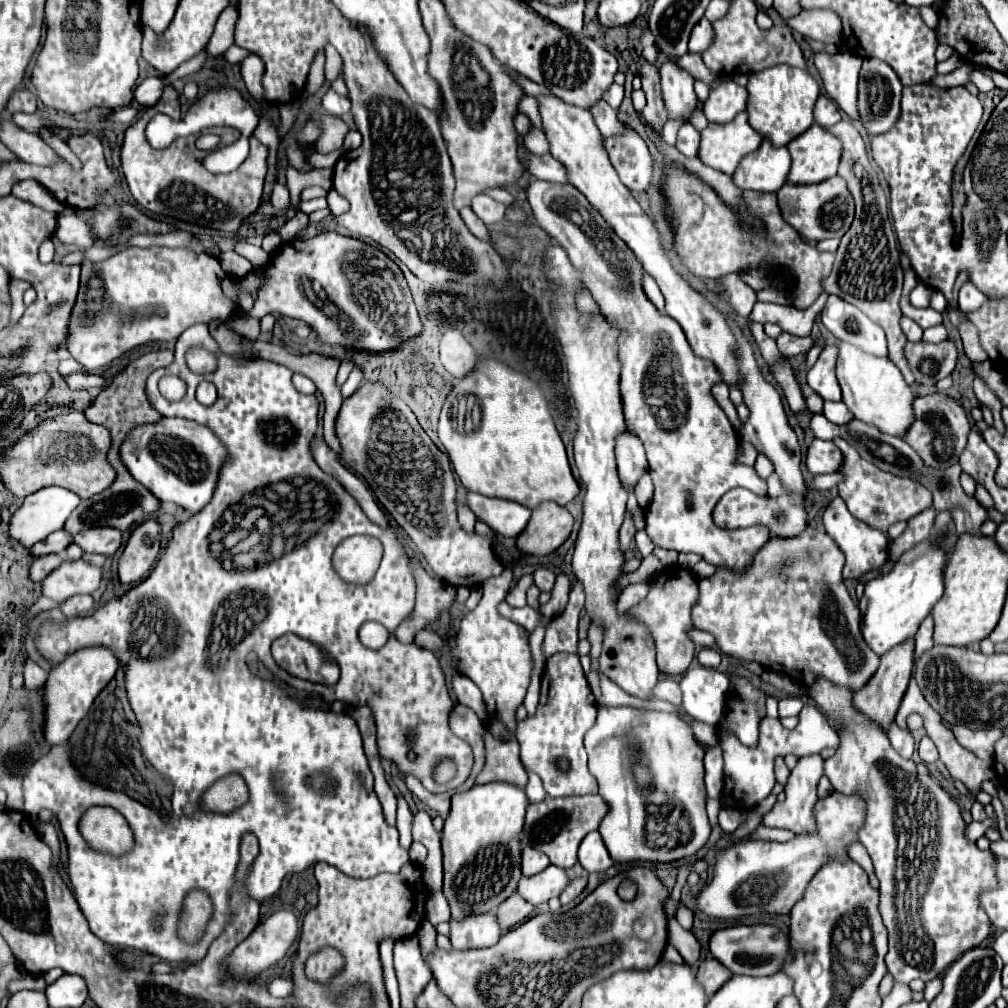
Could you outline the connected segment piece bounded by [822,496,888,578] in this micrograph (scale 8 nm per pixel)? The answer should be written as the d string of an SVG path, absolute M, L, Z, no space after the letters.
M840 496L834 498L834 500L828 504L828 508L826 508L826 512L824 512L822 518L824 518L826 532L838 542L838 546L842 548L842 552L844 552L844 556L846 556L844 578L860 578L864 572L882 566L882 562L884 562L886 556L888 556L888 540L886 540L886 536L884 536L880 530L876 530L876 528L872 528L872 526L866 526L864 522L856 520L856 518L848 512L846 502L844 502Z

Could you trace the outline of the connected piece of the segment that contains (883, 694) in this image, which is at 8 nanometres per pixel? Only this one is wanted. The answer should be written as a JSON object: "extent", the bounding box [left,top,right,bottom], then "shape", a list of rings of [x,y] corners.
{"extent":[854,642,914,732],"shape":[[[914,642],[900,644],[900,646],[892,648],[888,654],[884,654],[880,658],[880,668],[876,670],[874,678],[860,692],[854,694],[854,708],[858,712],[862,712],[864,718],[878,724],[884,732],[888,732],[890,724],[896,718],[902,696],[904,696],[904,692],[908,688],[908,680],[912,676],[912,666],[914,666]]]}

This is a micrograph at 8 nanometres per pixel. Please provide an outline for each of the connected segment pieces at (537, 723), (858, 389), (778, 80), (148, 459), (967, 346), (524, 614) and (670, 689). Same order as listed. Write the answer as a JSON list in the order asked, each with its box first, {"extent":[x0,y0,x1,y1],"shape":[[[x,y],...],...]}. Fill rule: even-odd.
[{"extent":[516,654,598,796],"shape":[[[554,654],[546,660],[542,676],[542,692],[536,714],[518,722],[516,740],[520,744],[520,760],[526,770],[538,774],[544,782],[544,790],[550,796],[582,796],[598,794],[598,782],[588,772],[586,750],[582,744],[584,732],[594,726],[596,700],[590,692],[586,674],[576,654]],[[558,760],[568,760],[568,770],[558,766]]]},{"extent":[836,342,914,438],"shape":[[[836,342],[838,346],[838,382],[842,388],[842,402],[854,414],[854,418],[880,428],[884,434],[892,434],[902,438],[906,428],[914,422],[912,412],[912,390],[902,378],[898,366],[890,362],[890,358],[878,358],[858,350],[858,346],[850,346],[848,342]]]},{"extent":[746,64,820,146],"shape":[[[786,64],[772,66],[750,74],[746,90],[750,94],[748,108],[746,108],[748,122],[762,136],[770,138],[774,146],[788,146],[790,140],[794,140],[814,124],[812,110],[820,96],[820,86],[806,70],[786,66]]]},{"extent":[122,418,230,512],"shape":[[[162,418],[130,432],[122,444],[122,462],[160,502],[172,502],[190,512],[200,512],[212,500],[218,474],[230,462],[230,456],[210,428],[184,418]]]},{"extent":[953,306,988,364],"shape":[[[955,306],[953,310],[958,312],[962,317],[962,322],[960,326],[958,326],[958,330],[960,330],[960,336],[962,336],[962,342],[964,342],[964,352],[966,352],[966,356],[970,358],[970,362],[976,362],[976,364],[978,364],[978,362],[988,360],[986,350],[982,350],[982,346],[980,346],[978,330],[974,330],[974,324],[968,320],[957,306]]]},{"extent":[498,602,550,632],"shape":[[[502,602],[502,604],[498,606],[498,612],[500,612],[502,616],[514,620],[516,624],[524,626],[528,632],[534,632],[538,622],[540,622],[542,626],[548,626],[548,624],[550,624],[550,620],[544,618],[544,616],[542,616],[542,618],[536,618],[536,610],[530,608],[530,606],[524,606],[524,608],[512,608],[512,606],[508,606],[506,602]]]},{"extent":[651,678,682,706],"shape":[[[664,678],[664,680],[660,680],[658,684],[656,684],[656,690],[654,690],[654,695],[651,698],[655,699],[664,699],[668,700],[668,702],[672,702],[674,706],[682,706],[682,690],[680,690],[680,686],[678,686],[678,682],[674,682],[672,678]]]}]

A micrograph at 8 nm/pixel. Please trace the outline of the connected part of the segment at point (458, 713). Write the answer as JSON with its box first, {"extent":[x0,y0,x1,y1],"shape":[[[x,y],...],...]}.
{"extent":[450,704,484,790],"shape":[[[454,704],[454,708],[450,710],[450,730],[458,738],[462,738],[464,742],[468,742],[472,746],[474,752],[474,768],[470,778],[462,784],[462,788],[458,790],[470,790],[474,786],[474,778],[480,772],[482,764],[484,764],[484,744],[482,744],[482,720],[476,716],[476,712],[468,706],[462,704]]]}

